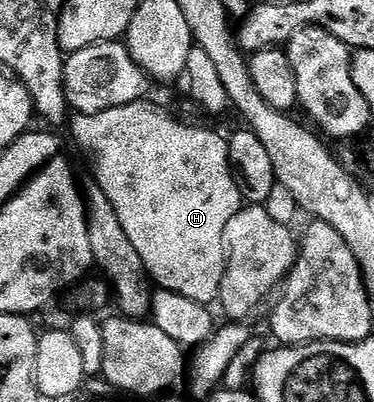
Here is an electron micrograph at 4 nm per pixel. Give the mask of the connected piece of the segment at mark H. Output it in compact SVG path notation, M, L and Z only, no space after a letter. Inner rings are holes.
M151 100L96 114L75 114L70 126L76 144L91 153L95 161L94 181L105 192L109 204L113 204L117 220L121 220L121 228L125 228L125 236L129 236L133 248L137 248L137 256L141 256L150 281L194 302L214 303L227 276L225 224L241 209L239 189L231 174L228 139L215 130L190 126L174 118Z

